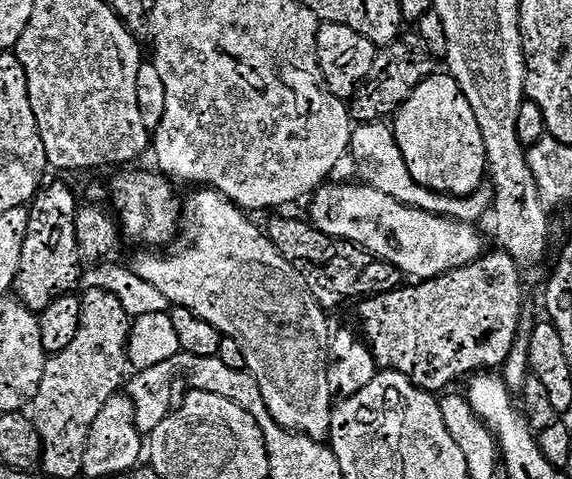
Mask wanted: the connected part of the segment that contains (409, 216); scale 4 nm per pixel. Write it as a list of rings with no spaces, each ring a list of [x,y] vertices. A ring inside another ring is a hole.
[[[363,182],[327,184],[317,187],[311,193],[312,217],[310,217],[310,223],[312,227],[336,240],[345,240],[356,245],[377,261],[385,260],[386,263],[393,264],[398,271],[413,276],[411,278],[413,281],[434,279],[436,276],[444,275],[456,268],[466,267],[486,252],[485,237],[475,223],[452,220],[450,217],[442,217],[438,214],[428,213],[426,210],[411,208]]]

